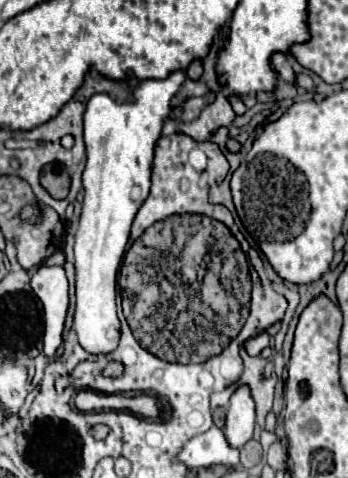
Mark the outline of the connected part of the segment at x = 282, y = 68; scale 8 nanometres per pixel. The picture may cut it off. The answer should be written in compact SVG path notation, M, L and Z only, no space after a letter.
M275 53L273 55L273 65L275 65L275 71L279 73L279 77L291 85L295 85L295 71L291 69L291 63L287 59L287 55L283 53Z

